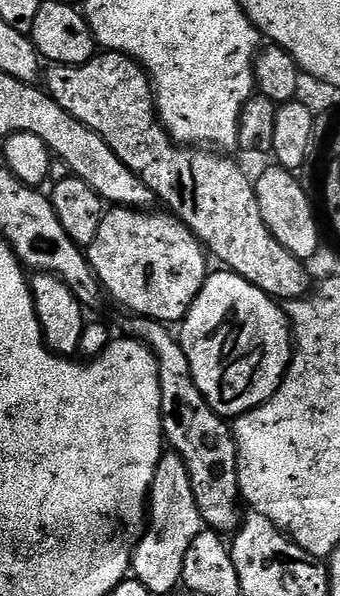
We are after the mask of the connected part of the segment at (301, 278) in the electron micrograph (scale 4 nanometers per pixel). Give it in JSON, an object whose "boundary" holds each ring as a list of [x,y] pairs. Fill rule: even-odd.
{"boundary":[[[111,51],[101,52],[99,55],[87,61],[85,65],[53,65],[47,66],[42,77],[43,88],[78,123],[90,127],[104,140],[126,163],[126,167],[150,191],[154,191],[157,202],[169,205],[171,216],[180,224],[187,227],[189,233],[196,236],[197,241],[213,258],[221,261],[225,270],[237,273],[242,279],[246,279],[254,287],[261,289],[264,294],[280,303],[298,301],[308,296],[308,273],[305,262],[299,261],[266,227],[262,219],[262,211],[258,207],[256,187],[253,178],[247,177],[234,162],[231,156],[221,155],[216,151],[209,151],[204,147],[185,147],[179,143],[173,143],[164,126],[160,124],[160,118],[156,116],[156,102],[152,91],[152,83],[148,80],[148,74],[144,68],[124,53]]]}

